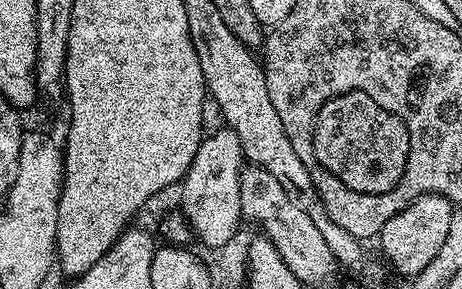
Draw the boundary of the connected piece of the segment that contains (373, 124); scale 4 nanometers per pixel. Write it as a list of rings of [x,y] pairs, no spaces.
[[[348,91],[328,99],[316,115],[313,148],[317,163],[323,165],[353,192],[382,195],[397,187],[398,181],[402,179],[410,153],[410,133],[406,123],[398,115],[383,109],[369,94],[362,91]]]

